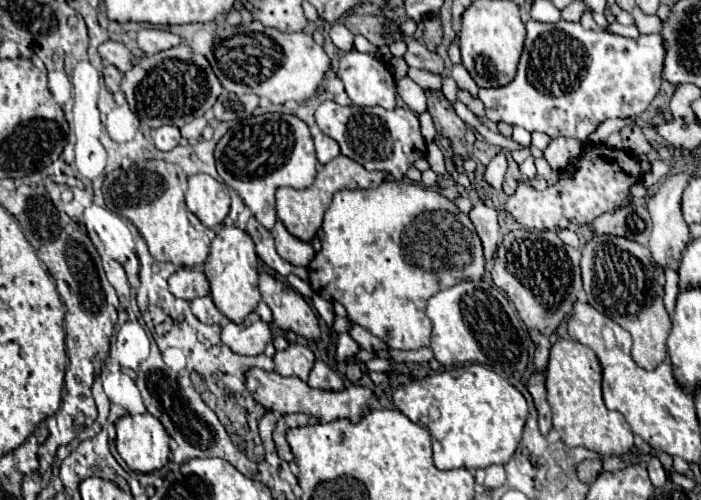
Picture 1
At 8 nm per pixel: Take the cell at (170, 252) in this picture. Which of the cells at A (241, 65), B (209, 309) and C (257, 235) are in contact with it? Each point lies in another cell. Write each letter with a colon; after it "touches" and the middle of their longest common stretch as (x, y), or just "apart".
A: apart
B: apart
C: apart

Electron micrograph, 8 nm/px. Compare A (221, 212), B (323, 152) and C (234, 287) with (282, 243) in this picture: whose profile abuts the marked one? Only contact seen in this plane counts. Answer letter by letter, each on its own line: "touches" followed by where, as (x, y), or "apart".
A: apart
B: apart
C: apart

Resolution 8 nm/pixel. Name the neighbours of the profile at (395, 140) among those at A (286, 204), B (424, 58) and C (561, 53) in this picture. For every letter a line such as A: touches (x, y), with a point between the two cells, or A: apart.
A: touches (363, 165)
B: apart
C: apart

